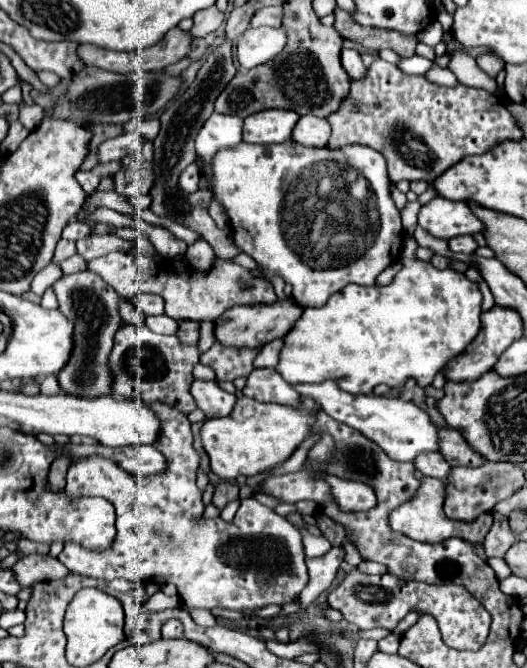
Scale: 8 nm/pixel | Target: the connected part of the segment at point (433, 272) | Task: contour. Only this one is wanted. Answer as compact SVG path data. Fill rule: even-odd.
M413 235L403 239L403 267L389 285L347 285L331 295L323 307L303 307L303 315L293 325L289 335L285 335L285 347L281 349L281 359L277 365L277 371L289 385L339 379L341 387L349 393L371 393L379 383L403 387L407 379L415 379L421 387L427 387L433 383L437 371L447 365L447 361L465 351L481 327L481 291L477 283L467 279L467 275L455 269L439 271L431 263L417 259L417 247L419 245Z

